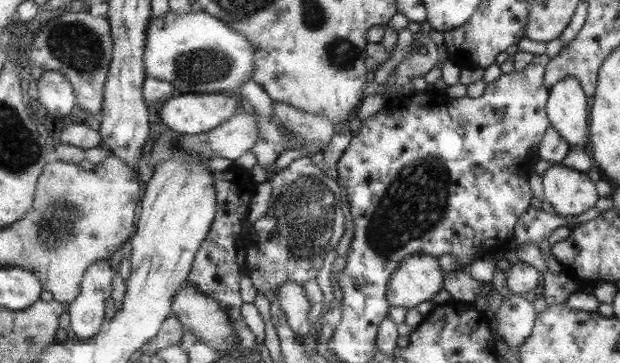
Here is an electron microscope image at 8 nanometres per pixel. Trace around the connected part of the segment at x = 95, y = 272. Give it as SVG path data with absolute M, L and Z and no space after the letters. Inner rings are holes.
M98 261L91 265L82 283L82 292L68 307L72 330L81 339L95 337L106 322L107 299L112 298L113 283L118 273Z

